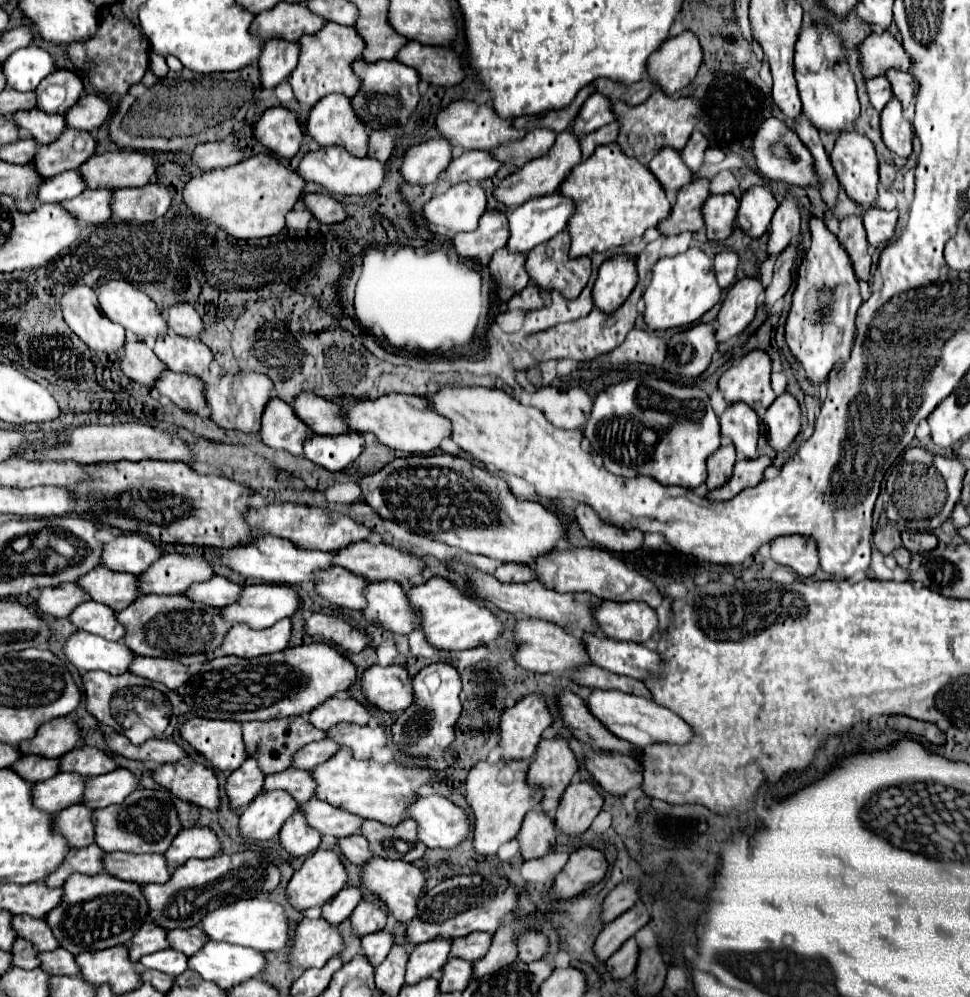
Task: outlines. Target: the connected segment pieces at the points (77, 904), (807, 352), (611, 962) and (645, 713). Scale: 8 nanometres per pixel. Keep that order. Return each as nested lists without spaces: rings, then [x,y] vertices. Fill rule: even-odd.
[[[102,871],[98,875],[74,873],[64,883],[64,895],[56,909],[46,915],[60,947],[78,955],[84,951],[102,951],[114,945],[128,943],[136,929],[148,921],[148,901],[142,887],[134,881],[122,881]]]
[[[812,219],[810,229],[810,247],[798,265],[798,283],[786,321],[786,343],[802,363],[806,377],[820,385],[826,381],[836,361],[850,357],[852,341],[856,337],[856,311],[862,305],[862,297],[848,253],[838,239],[820,219]]]
[[[630,937],[608,961],[608,971],[612,973],[612,977],[616,979],[624,979],[628,975],[634,973],[636,969],[636,963],[638,963],[638,943],[634,937]]]
[[[592,689],[588,697],[588,709],[596,719],[600,719],[608,731],[612,731],[616,737],[636,745],[636,747],[648,747],[654,743],[672,743],[672,745],[684,745],[692,741],[694,733],[692,727],[686,725],[686,721],[672,713],[670,709],[628,693],[618,693],[618,691],[602,691],[602,689]]]

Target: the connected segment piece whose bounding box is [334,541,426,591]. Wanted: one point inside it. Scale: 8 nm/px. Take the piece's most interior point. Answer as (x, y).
(380, 562)

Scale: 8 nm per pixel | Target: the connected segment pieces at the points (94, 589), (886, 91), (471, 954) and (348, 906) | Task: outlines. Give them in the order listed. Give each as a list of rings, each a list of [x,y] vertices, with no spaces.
[[[96,567],[92,569],[92,573],[80,577],[78,585],[90,595],[90,599],[108,605],[114,611],[120,611],[126,609],[140,595],[136,581],[136,575]]]
[[[884,75],[872,77],[866,81],[866,87],[868,87],[870,103],[874,105],[874,109],[882,111],[886,107],[886,103],[892,99],[892,87],[888,85],[888,79]]]
[[[476,931],[476,933],[470,933],[468,937],[454,939],[450,955],[462,957],[468,961],[478,961],[480,957],[484,957],[488,953],[490,945],[492,945],[492,935],[484,933],[484,931]]]
[[[344,887],[338,895],[328,899],[322,907],[322,915],[326,921],[332,925],[340,925],[346,917],[352,915],[356,905],[362,899],[362,889],[360,887]]]

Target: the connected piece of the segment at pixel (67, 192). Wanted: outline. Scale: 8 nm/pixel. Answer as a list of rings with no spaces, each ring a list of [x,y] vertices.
[[[78,169],[64,171],[56,177],[48,177],[40,185],[38,199],[40,199],[40,203],[62,203],[66,199],[78,197],[86,189],[88,189],[88,183],[84,181],[84,177]]]

